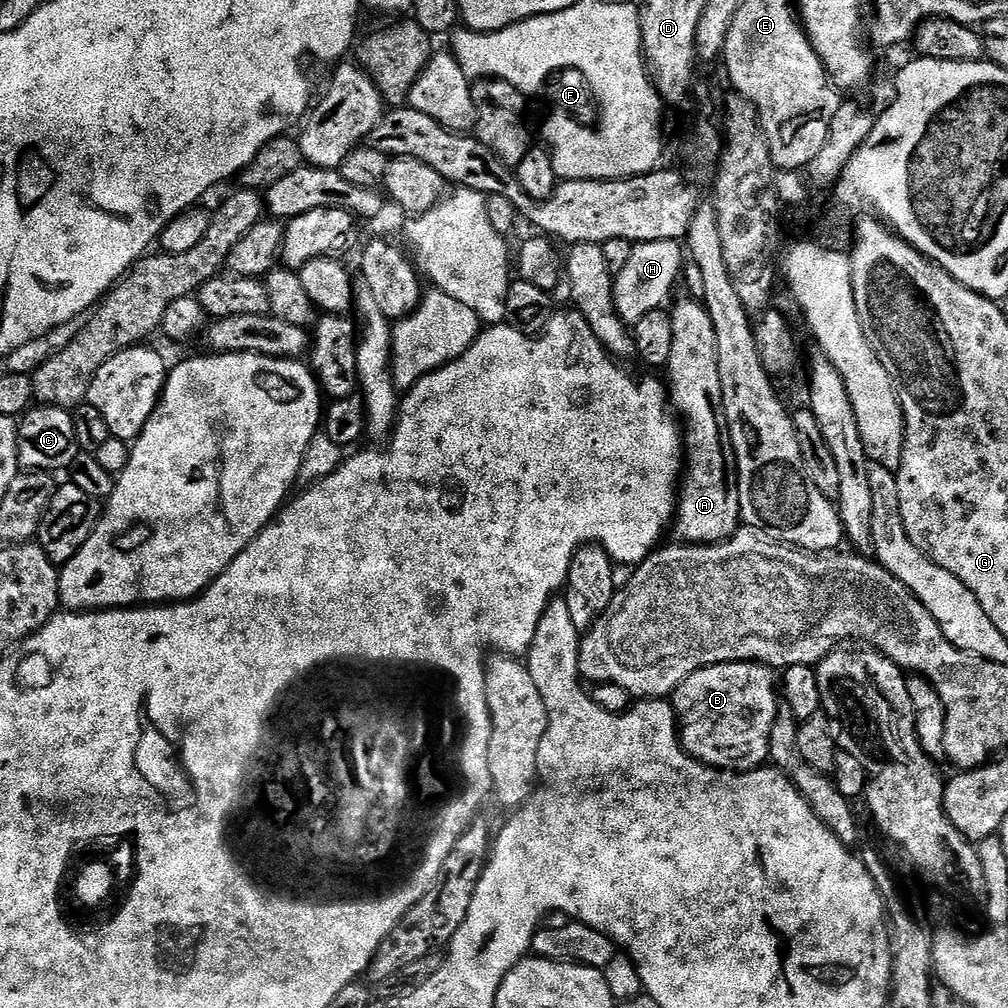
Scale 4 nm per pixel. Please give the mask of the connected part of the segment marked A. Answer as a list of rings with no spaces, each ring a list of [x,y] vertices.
[[[683,296],[673,303],[670,310],[671,320],[676,320],[672,333],[671,356],[666,365],[666,387],[670,393],[675,411],[684,415],[686,435],[683,437],[686,449],[686,467],[682,472],[682,483],[678,488],[678,503],[674,513],[674,532],[677,541],[685,544],[717,544],[720,540],[729,540],[742,528],[742,506],[740,505],[740,471],[736,469],[736,451],[730,438],[728,419],[724,413],[724,387],[719,373],[719,363],[724,355],[722,337],[716,318],[707,312],[701,301]]]

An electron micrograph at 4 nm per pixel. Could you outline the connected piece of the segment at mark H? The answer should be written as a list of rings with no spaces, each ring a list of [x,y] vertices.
[[[681,241],[636,244],[630,254],[630,262],[626,262],[621,272],[615,273],[612,286],[616,312],[624,319],[624,323],[635,326],[642,318],[646,318],[646,314],[661,311],[665,307],[664,303],[669,299],[668,304],[673,299],[672,291],[676,283],[677,286],[681,283],[685,263],[686,252]]]

